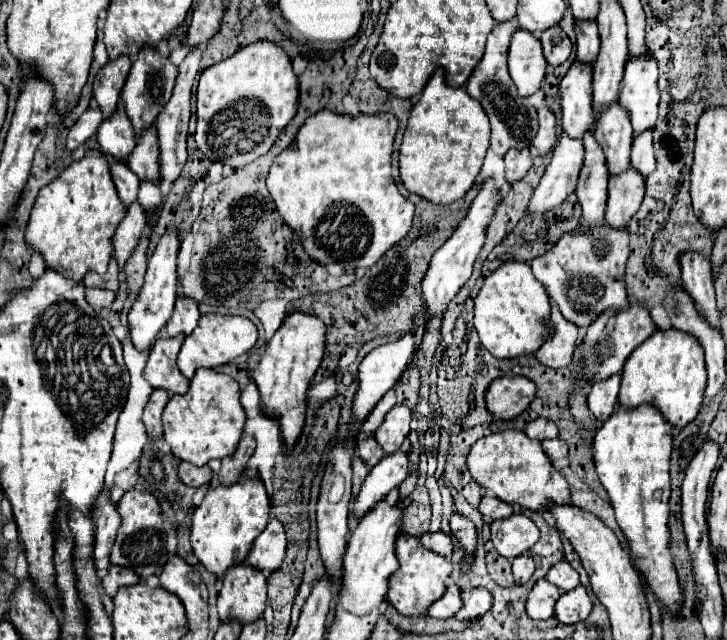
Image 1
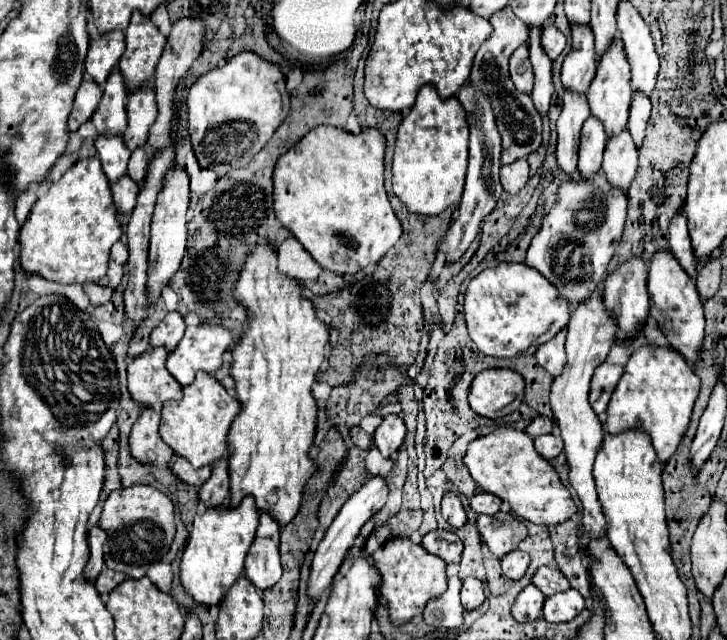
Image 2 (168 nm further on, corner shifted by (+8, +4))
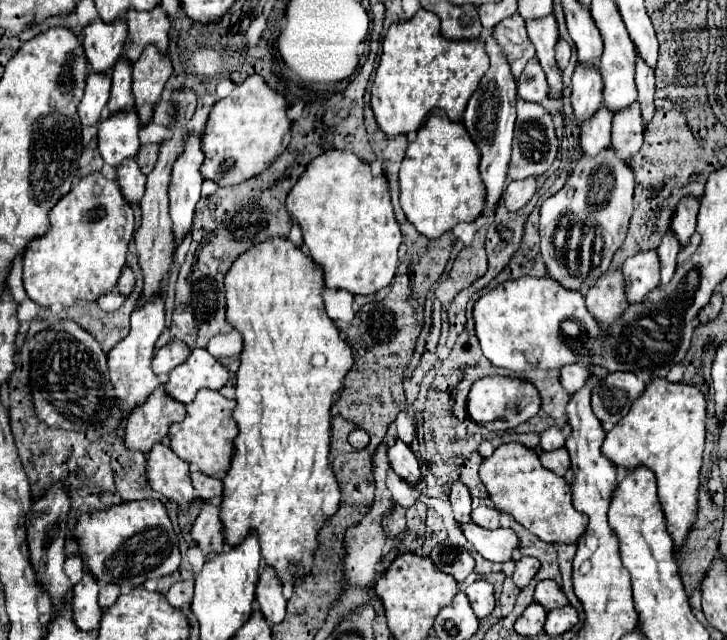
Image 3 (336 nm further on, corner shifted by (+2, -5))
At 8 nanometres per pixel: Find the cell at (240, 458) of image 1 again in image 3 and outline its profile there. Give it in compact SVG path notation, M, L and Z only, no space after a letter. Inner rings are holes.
M204 502L200 516L192 526L192 538L200 546L204 560L212 554L220 554L224 550L224 536L222 536L222 522L220 522L220 506Z

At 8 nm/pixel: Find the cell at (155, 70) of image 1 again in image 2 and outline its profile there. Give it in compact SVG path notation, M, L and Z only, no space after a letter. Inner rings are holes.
M134 13L126 33L126 51L120 57L118 69L124 77L128 93L138 87L152 87L152 77L166 45L166 37L152 25L150 17Z

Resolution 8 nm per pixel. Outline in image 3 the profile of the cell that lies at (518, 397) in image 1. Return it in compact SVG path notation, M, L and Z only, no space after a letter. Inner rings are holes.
M488 376L488 378L480 378L472 384L466 410L474 422L478 422L490 430L516 428L540 412L540 394L528 380L506 378L506 376ZM494 422L500 426L490 426Z

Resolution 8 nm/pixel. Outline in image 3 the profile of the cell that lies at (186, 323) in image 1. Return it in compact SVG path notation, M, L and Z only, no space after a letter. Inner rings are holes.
M170 340L164 348L160 348L152 360L152 370L156 376L166 378L170 374L170 370L174 370L176 366L180 366L182 362L186 362L190 350L188 346L184 346L178 340Z

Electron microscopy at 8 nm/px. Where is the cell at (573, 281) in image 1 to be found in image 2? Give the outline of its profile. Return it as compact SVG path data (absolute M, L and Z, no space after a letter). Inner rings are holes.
M602 173L592 183L568 181L558 189L558 201L544 217L542 229L534 235L526 263L538 269L560 291L570 307L584 303L604 281L608 263L614 257L626 223L626 193L612 189Z

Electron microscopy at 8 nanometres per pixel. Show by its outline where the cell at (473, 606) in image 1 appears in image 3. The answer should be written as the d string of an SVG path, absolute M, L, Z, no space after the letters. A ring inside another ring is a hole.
M476 580L470 586L466 586L464 592L466 592L466 596L470 600L470 606L474 608L478 618L484 618L494 610L496 598L494 598L494 586L490 582Z

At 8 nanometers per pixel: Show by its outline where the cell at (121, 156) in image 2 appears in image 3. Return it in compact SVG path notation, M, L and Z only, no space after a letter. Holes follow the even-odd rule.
M134 108L126 110L126 114L118 114L118 118L104 118L98 126L98 150L110 166L118 166L122 160L136 156L140 118Z

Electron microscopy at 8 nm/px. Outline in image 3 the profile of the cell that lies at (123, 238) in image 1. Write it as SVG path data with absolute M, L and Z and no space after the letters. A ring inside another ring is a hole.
M130 158L130 162L122 162L122 166L118 166L118 184L128 202L140 202L144 194L146 176L138 168L136 158Z

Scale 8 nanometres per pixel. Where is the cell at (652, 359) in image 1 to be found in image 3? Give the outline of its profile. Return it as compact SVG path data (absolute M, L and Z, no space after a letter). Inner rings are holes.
M654 378L652 384L646 386L646 392L634 402L630 412L606 434L602 444L602 454L622 466L626 470L634 470L638 466L646 466L654 472L658 482L658 498L666 516L666 528L674 542L674 558L678 558L678 550L682 550L682 542L686 542L686 532L694 524L694 514L698 512L698 486L700 486L700 468L702 468L702 452L706 440L706 400L696 386L688 384L670 384L664 378Z

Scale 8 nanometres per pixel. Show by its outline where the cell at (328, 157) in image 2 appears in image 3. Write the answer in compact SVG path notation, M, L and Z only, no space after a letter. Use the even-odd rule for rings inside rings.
M330 150L314 158L290 190L286 208L302 228L310 256L324 268L328 288L368 296L392 282L402 234L394 218L388 180L372 176L370 166L356 154Z

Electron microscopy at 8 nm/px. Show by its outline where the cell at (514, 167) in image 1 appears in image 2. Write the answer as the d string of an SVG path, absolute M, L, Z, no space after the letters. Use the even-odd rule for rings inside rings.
M520 159L512 165L502 165L502 169L500 169L502 187L508 193L518 193L526 185L528 177L530 175L528 175L528 161L526 159Z

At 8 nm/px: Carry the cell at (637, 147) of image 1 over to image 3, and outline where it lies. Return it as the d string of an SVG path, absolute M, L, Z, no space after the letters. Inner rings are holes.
M636 56L636 90L638 90L638 102L642 106L644 122L650 122L654 114L654 70L648 70L646 62L642 62L640 56Z

